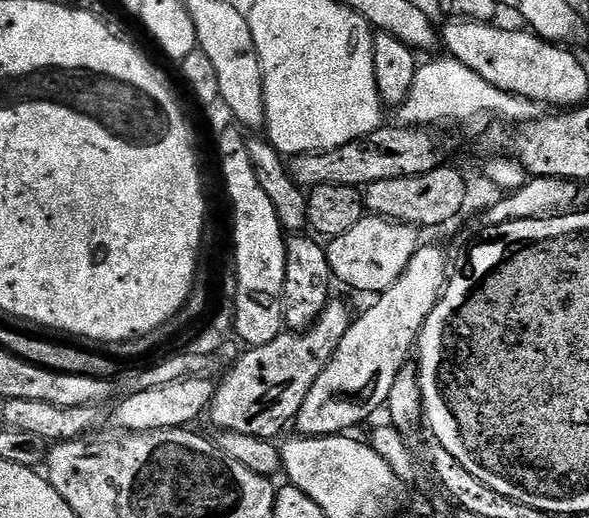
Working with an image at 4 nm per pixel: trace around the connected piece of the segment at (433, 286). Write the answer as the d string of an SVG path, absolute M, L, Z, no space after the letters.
M420 245L415 251L413 260L405 268L405 272L391 287L374 299L375 302L363 315L356 317L345 332L341 344L333 352L329 364L325 364L325 372L317 376L313 388L309 388L309 396L305 396L305 404L301 404L301 412L297 412L293 423L300 435L308 438L329 438L351 432L370 414L382 411L387 405L387 397L393 388L393 380L399 375L401 368L408 363L407 353L412 353L417 342L417 335L423 331L425 320L433 312L433 308L443 295L449 277L449 258L443 255L439 246Z

